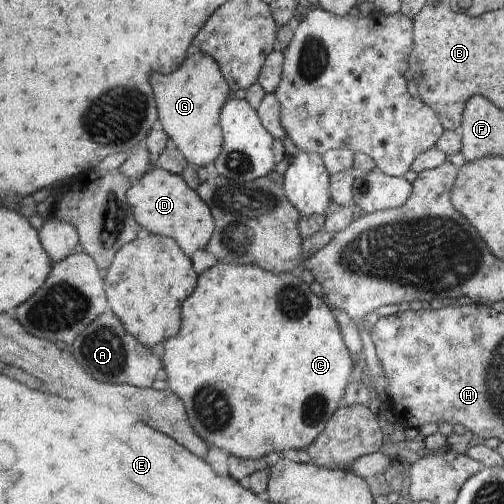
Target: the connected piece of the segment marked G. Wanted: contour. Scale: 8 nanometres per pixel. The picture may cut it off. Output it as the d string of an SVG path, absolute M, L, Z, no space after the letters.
M191 51L183 66L170 75L153 72L151 86L154 88L160 122L174 146L196 168L203 168L217 159L222 152L222 136L219 128L221 106L227 100L227 84L219 64L207 54Z

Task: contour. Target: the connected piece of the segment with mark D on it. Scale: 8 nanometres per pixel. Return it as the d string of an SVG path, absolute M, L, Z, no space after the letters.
M157 167L147 171L135 181L127 193L131 212L138 223L153 235L169 236L179 243L187 256L204 249L210 242L214 224L207 205L199 198L199 193L183 180L181 175L167 172Z

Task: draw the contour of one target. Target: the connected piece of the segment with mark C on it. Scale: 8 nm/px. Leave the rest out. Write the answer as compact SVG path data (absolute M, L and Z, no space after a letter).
M216 263L203 274L199 274L199 288L193 292L193 296L187 298L187 304L183 304L183 332L179 332L179 336L163 344L162 358L163 377L171 392L185 402L189 420L199 432L199 436L203 436L203 440L207 440L211 446L224 450L229 456L247 460L260 459L267 456L269 452L281 455L285 450L307 448L323 432L325 423L337 407L342 405L341 400L353 365L349 351L339 334L339 326L331 312L332 308L323 298L315 296L308 284L292 276L291 273L275 274L259 266Z

